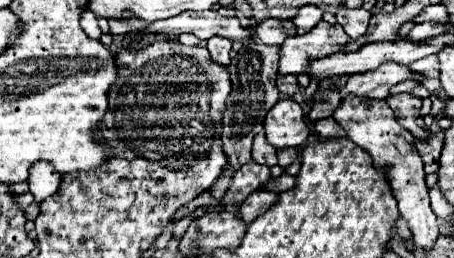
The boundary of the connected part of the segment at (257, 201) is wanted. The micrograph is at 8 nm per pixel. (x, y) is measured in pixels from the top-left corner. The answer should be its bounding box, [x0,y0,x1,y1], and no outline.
[239,189,277,223]

